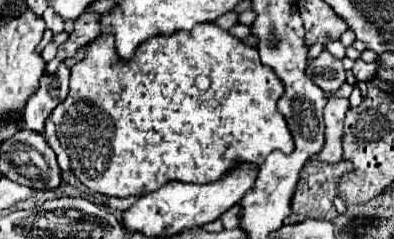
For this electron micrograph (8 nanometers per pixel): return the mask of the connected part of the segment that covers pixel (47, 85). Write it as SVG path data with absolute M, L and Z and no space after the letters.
M62 64L56 74L42 76L40 88L24 108L24 128L32 132L44 132L44 120L68 96L68 78L70 70L66 64Z

